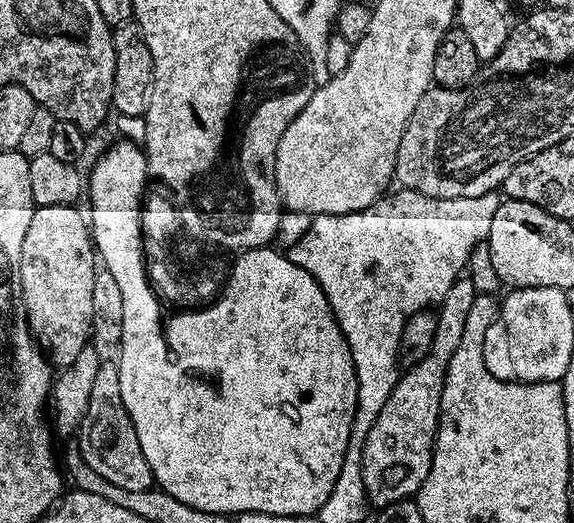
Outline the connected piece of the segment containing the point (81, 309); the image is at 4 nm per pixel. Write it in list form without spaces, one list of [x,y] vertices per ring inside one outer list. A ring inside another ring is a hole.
[[[75,204],[36,206],[33,220],[29,220],[29,228],[25,231],[25,240],[21,243],[21,306],[27,309],[25,318],[30,329],[47,341],[50,361],[59,368],[73,364],[73,360],[81,356],[81,348],[88,346],[93,338],[91,317],[94,314],[97,251],[88,215],[84,211],[82,214],[79,208]]]

